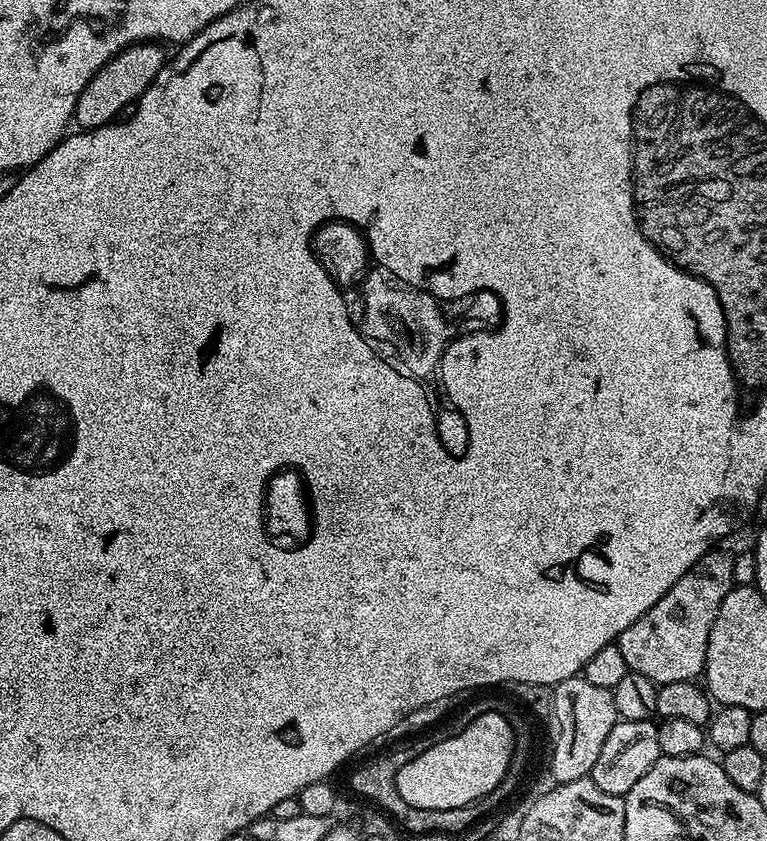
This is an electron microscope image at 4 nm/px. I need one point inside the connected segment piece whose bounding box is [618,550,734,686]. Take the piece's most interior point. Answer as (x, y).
(668, 644)

